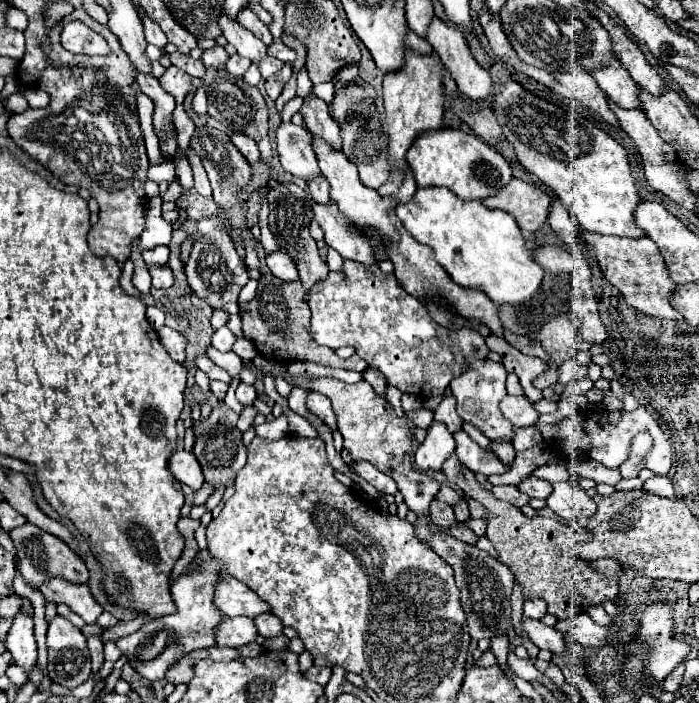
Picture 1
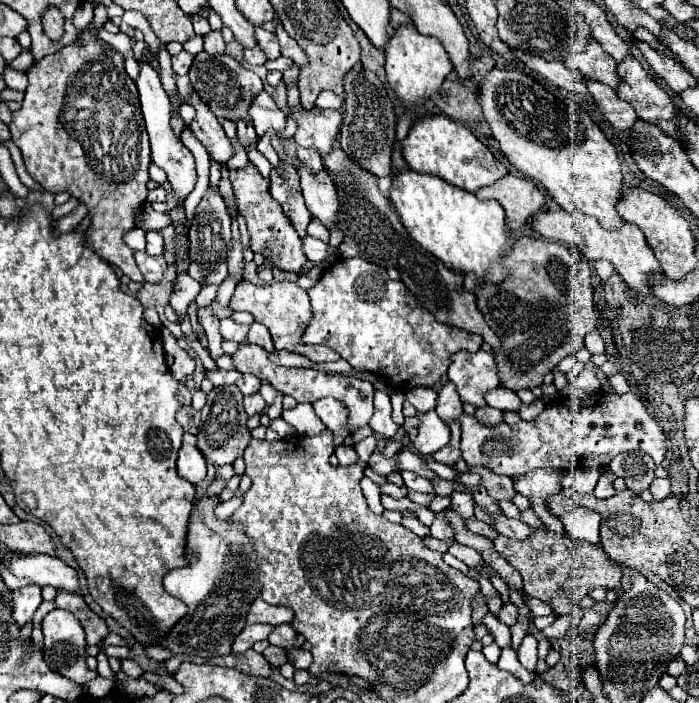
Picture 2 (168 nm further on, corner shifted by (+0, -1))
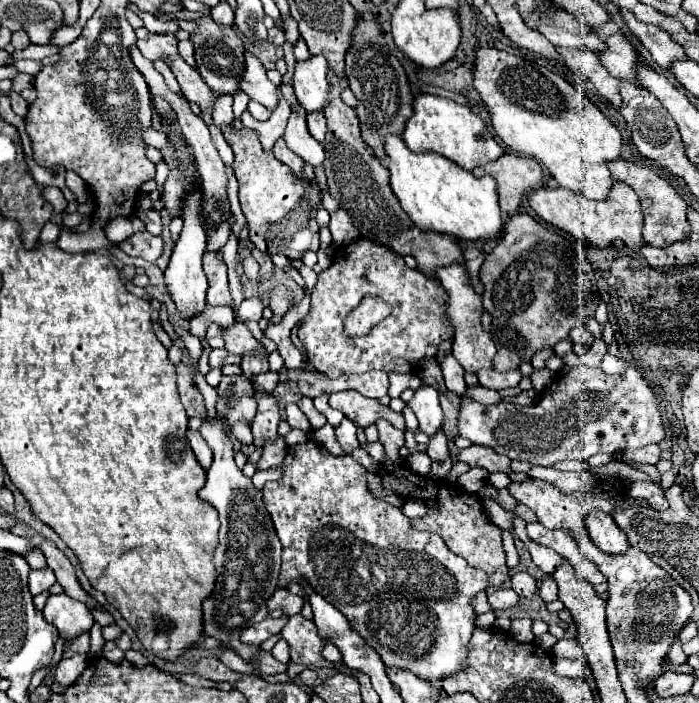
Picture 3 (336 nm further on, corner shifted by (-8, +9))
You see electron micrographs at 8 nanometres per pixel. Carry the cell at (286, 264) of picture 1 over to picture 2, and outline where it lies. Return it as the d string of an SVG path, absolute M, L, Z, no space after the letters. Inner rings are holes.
M248 162L244 168L230 170L230 182L234 190L234 198L240 210L240 216L246 220L246 228L250 234L250 246L262 246L262 256L268 258L278 270L284 272L300 272L306 264L306 256L302 252L302 242L294 226L290 226L290 218L282 214L282 208L270 196L270 182L264 178L258 168Z

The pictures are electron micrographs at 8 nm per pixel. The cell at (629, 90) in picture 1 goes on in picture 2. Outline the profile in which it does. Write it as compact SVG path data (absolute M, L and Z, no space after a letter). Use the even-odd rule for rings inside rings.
M594 38L588 42L588 48L584 52L570 54L564 60L564 64L572 70L578 70L578 74L582 74L582 76L608 84L614 90L618 86L616 62L602 50L602 46L598 46L598 42Z

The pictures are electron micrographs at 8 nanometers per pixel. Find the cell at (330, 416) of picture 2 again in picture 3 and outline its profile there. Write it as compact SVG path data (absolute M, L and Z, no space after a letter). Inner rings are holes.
M346 390L346 392L336 392L336 394L330 394L328 398L330 406L344 412L344 416L348 420L352 420L356 426L360 428L366 428L370 424L374 424L378 418L386 416L386 420L394 422L396 428L404 430L404 416L402 414L396 414L392 412L388 406L382 406L378 400L370 400L370 398L364 398L360 392L356 390Z

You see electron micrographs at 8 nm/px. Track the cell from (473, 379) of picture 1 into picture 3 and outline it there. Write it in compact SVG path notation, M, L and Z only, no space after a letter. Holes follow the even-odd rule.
M452 264L452 266L440 268L438 270L438 280L440 280L442 288L450 296L446 314L450 316L450 322L454 324L454 344L452 344L454 358L462 364L462 368L466 372L472 372L472 374L476 374L480 370L492 370L494 368L496 346L494 346L494 340L490 338L490 334L486 334L482 324L480 324L482 300L480 300L480 296L474 292L474 288L470 284L468 270L464 266L460 266L460 264Z

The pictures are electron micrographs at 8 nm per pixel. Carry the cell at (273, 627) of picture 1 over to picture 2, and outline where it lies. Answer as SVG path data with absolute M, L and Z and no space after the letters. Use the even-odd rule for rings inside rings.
M280 624L280 626L276 626L274 632L270 634L268 642L274 644L274 646L284 648L286 654L290 654L292 650L300 648L300 646L296 644L296 630L294 630L290 624Z

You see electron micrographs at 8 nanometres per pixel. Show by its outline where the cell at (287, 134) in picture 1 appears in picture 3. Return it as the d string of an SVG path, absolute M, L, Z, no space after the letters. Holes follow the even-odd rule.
M246 52L246 76L242 76L240 90L246 92L250 100L260 102L268 110L278 106L278 86L268 80L264 66L250 52Z

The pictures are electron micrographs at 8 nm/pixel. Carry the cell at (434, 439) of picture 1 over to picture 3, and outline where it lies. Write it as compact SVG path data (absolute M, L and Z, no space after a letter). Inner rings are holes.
M422 386L416 390L414 398L408 402L408 406L414 410L420 430L428 436L434 436L438 430L442 430L444 424L444 410L438 402L438 392L432 386Z

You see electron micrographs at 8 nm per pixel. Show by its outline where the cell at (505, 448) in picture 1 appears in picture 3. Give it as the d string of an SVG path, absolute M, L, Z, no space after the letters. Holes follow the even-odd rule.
M476 386L476 388L468 388L466 390L470 398L482 402L482 404L500 404L502 402L502 396L496 392L496 390L488 390L488 388L482 388L482 386Z

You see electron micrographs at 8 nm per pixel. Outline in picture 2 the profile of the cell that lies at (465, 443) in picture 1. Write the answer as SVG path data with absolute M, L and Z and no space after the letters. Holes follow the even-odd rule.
M629 391L620 396L585 396L584 398L556 397L540 416L536 416L532 422L518 422L516 426L510 426L506 422L498 426L482 426L474 416L462 414L460 418L462 426L462 458L468 466L486 466L496 474L502 476L520 476L536 468L556 468L556 470L578 470L578 468L606 468L608 462L624 452L632 450L644 450L654 458L656 464L662 464L666 458L666 438L654 418L648 414L646 406L634 392Z

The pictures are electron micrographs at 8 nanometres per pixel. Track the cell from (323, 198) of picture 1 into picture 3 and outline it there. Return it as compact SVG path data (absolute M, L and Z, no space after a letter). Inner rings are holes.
M322 112L308 114L308 116L306 116L306 122L308 122L310 134L322 144L322 142L324 142L324 136L326 136L326 118L324 118L324 114L322 114Z

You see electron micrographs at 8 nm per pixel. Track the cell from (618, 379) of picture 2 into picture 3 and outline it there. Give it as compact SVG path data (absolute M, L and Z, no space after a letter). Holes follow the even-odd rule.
M606 354L604 356L604 360L602 360L602 370L606 372L606 374L624 374L626 372L626 362L622 360L622 358L618 358L618 356L610 356L610 354Z

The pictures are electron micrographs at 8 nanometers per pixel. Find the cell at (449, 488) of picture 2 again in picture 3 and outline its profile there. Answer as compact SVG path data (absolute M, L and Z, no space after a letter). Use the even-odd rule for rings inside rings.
M438 432L438 436L430 438L426 454L430 456L432 462L444 462L448 458L448 440L446 440L446 436L442 436L442 432Z

